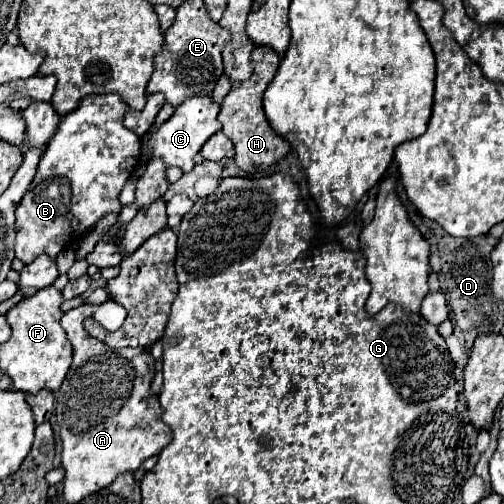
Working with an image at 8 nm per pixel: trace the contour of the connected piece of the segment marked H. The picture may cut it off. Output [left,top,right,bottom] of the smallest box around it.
[219,47,289,171]

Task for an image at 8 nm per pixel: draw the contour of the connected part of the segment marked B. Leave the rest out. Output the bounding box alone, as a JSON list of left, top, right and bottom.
[15,93,141,265]

